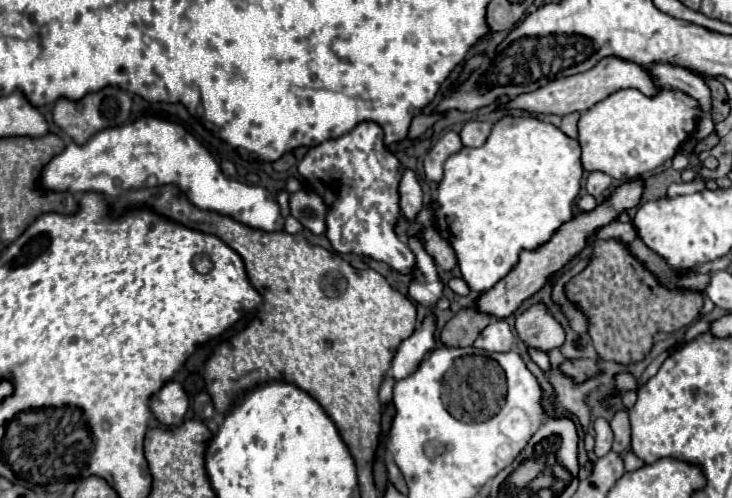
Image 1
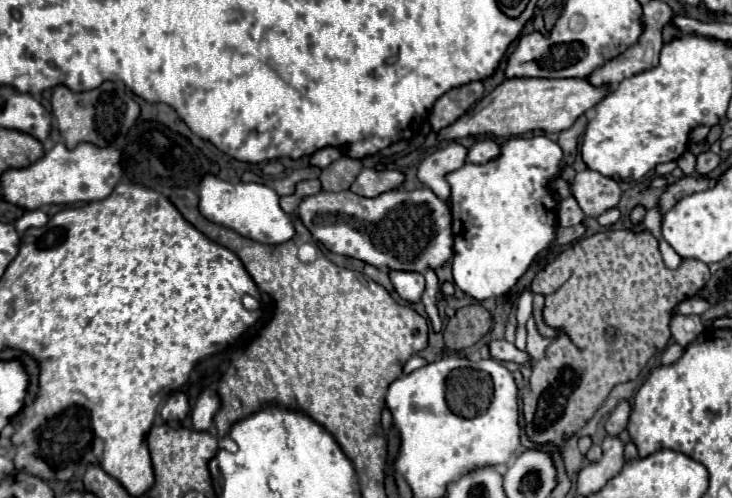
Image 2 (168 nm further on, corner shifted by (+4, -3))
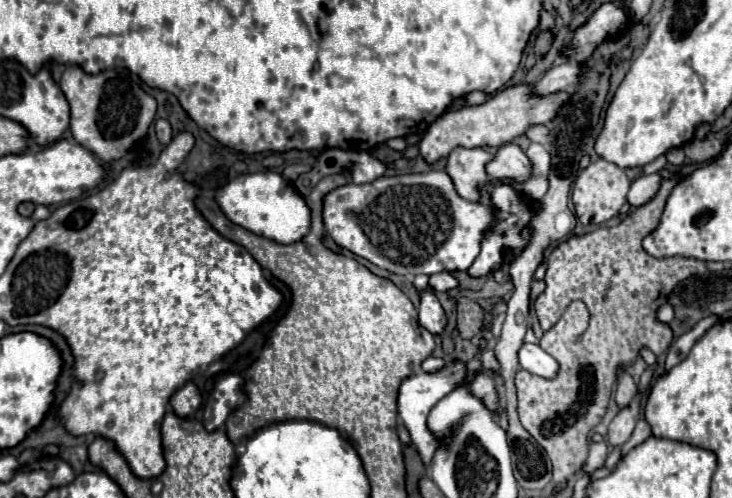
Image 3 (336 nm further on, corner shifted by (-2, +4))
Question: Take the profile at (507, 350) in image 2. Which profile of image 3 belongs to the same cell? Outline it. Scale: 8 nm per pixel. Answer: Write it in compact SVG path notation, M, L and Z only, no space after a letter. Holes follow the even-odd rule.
M523 344L519 350L519 364L527 372L541 376L541 378L555 378L559 372L559 364L553 356L549 356L541 346L537 344Z

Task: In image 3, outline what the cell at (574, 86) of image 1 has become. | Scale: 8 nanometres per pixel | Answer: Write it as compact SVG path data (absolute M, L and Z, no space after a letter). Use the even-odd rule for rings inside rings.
M511 86L511 88L499 90L481 106L465 106L459 110L449 110L443 116L439 116L429 126L423 140L419 142L419 154L423 156L427 164L435 164L439 158L447 158L451 150L457 146L463 146L463 148L495 146L499 148L515 140L517 136L521 136L531 124L541 124L541 122L555 118L563 102L567 102L567 94L537 98L537 96L531 96L527 86Z

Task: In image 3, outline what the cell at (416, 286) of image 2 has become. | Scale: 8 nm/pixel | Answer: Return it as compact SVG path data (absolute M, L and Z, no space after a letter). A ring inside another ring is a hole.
M419 274L415 276L415 286L421 292L421 306L419 306L419 322L423 328L427 328L431 334L439 336L447 330L447 314L433 292L427 290L429 276Z

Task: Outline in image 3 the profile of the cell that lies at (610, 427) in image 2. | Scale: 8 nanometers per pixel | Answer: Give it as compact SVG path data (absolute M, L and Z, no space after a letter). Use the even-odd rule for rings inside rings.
M619 366L617 370L617 392L615 392L615 400L617 404L623 408L631 402L631 398L635 396L635 390L637 390L637 384L633 382L633 378L627 374L625 366Z

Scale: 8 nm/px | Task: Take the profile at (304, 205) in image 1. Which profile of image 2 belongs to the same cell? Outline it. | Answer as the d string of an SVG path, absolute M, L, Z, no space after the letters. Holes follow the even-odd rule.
M427 187L383 193L373 199L359 197L351 191L321 191L303 197L295 213L311 231L313 239L329 251L361 259L375 267L425 273L425 269L437 269L453 257L449 205Z

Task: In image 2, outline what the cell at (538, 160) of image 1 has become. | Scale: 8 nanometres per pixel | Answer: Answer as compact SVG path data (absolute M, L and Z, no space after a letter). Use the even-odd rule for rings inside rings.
M547 135L531 139L509 137L501 143L501 151L495 159L483 165L465 163L461 169L451 171L445 179L451 187L451 215L453 215L453 281L455 285L477 301L489 297L501 297L525 275L539 253L547 251L555 243L559 201L553 191L553 181L563 173L563 151Z

